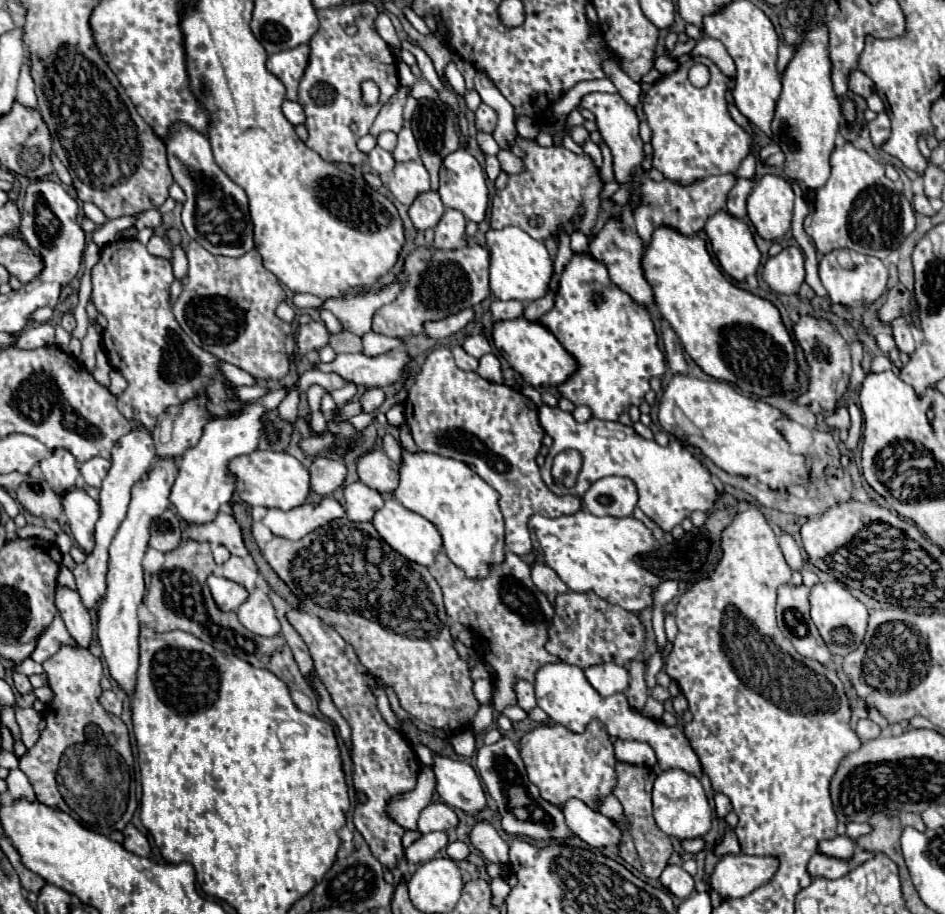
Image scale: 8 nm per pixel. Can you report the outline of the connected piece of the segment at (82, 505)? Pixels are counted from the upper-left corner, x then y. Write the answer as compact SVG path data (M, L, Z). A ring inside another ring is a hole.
M77 488L71 490L67 498L61 498L61 502L77 544L83 548L85 554L91 554L95 546L93 532L95 522L99 520L99 504L91 496L87 496L87 492Z

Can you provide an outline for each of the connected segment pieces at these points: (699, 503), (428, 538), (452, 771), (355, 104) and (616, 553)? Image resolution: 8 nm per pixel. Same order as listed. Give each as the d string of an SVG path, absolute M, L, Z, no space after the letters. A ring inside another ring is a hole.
M539 408L539 422L545 432L553 438L553 446L545 458L545 466L541 468L541 478L547 488L557 496L573 494L581 498L587 488L605 476L621 476L629 478L639 492L639 508L661 526L663 532L671 532L683 518L687 518L695 510L709 512L717 500L717 488L713 486L709 470L693 458L687 446L679 440L671 440L669 446L659 446L655 440L641 438L633 428L623 426L619 422L605 422L599 418L591 418L589 422L577 422L571 412L563 412L561 408ZM563 450L579 450L583 454L583 468L579 472L577 484L573 488L561 488L553 482L551 464L553 458Z
M385 500L385 506L373 518L373 526L379 532L379 536L395 552L399 552L403 558L417 562L421 566L431 566L435 562L435 556L441 552L443 544L441 544L441 538L439 538L439 532L435 530L435 526L429 520L425 520L423 516L401 506L397 500Z
M433 754L435 792L453 808L477 814L485 808L485 792L475 770L461 760Z
M343 4L339 8L317 10L319 30L311 38L311 56L309 66L299 84L299 100L305 110L305 126L309 132L307 146L319 152L319 156L327 162L343 162L351 166L363 166L367 162L367 154L357 148L357 140L365 136L379 112L379 108L395 94L399 88L397 64L391 54L387 42L375 32L373 20L379 10L373 4ZM347 26L357 26L357 32L349 36ZM373 80L379 88L379 104L365 106L361 102L361 82ZM351 122L359 124L357 132L351 132Z
M579 510L577 514L571 514L571 516L559 516L559 518L545 518L545 516L541 516L541 514L535 514L535 516L531 516L529 518L529 532L531 532L531 542L533 542L533 554L535 554L535 558L537 558L537 562L541 562L541 564L545 564L545 566L549 566L549 568L553 568L555 572L557 572L557 576L569 586L569 590L573 590L573 592L595 592L599 598L603 598L603 600L607 600L607 602L611 602L611 604L617 604L617 606L621 606L621 608L625 608L625 610L629 610L629 612L639 612L639 610L643 610L643 608L647 608L647 606L651 606L653 604L653 592L655 592L655 588L661 584L661 578L657 578L657 576L653 576L651 572L647 572L647 570L643 570L637 562L635 562L635 556L637 554L641 554L641 552L649 552L649 550L653 550L655 548L655 540L653 540L653 534L643 526L643 522L639 522L639 520L635 520L635 518L631 518L631 516L627 516L627 518L611 518L611 516L593 516L591 512L587 512L587 510Z

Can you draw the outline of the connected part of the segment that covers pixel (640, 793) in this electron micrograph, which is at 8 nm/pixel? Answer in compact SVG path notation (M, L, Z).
M619 762L615 766L617 772L617 784L613 788L613 796L623 806L623 818L621 822L615 822L615 826L621 830L621 842L619 842L619 856L631 864L635 870L645 874L647 878L659 878L663 868L669 862L669 856L673 852L673 844L665 832L661 832L655 824L653 810L651 810L651 788L655 782L655 772L647 766L635 766Z

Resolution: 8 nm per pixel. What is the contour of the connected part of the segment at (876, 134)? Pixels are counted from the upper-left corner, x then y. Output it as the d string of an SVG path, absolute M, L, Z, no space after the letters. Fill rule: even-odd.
M881 112L875 120L871 120L867 124L867 128L869 128L871 140L873 140L873 144L877 148L881 148L889 140L889 136L891 136L891 122L889 122L889 116L885 112Z

